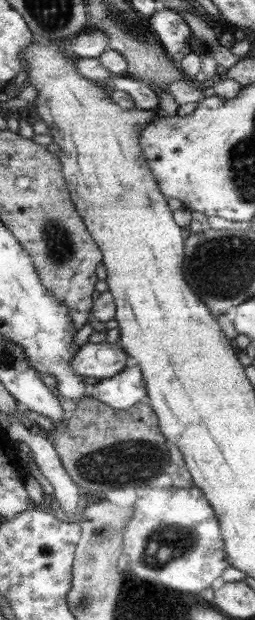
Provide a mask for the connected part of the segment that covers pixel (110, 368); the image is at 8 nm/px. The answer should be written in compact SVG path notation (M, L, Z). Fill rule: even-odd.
M108 342L84 343L73 360L75 372L80 376L103 379L118 374L127 364L127 354L116 344Z

